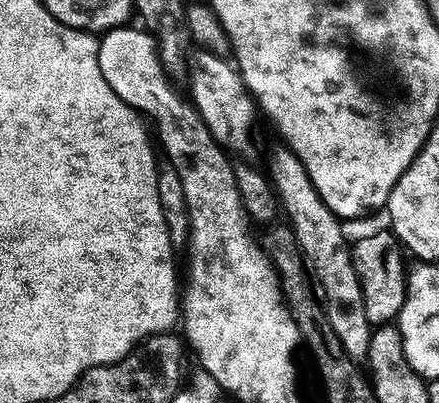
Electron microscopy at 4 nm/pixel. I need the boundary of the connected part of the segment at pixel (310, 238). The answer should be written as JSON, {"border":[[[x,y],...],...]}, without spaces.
{"border":[[[278,145],[270,153],[267,174],[277,192],[280,210],[289,214],[288,226],[293,228],[301,257],[305,260],[305,269],[321,301],[321,307],[327,313],[327,321],[331,329],[335,329],[335,337],[339,337],[350,359],[364,360],[375,327],[367,321],[363,289],[355,273],[350,240],[345,240],[345,231],[341,228],[344,227],[342,220],[319,197],[307,169],[303,169],[303,161],[299,161],[290,147]]]}

